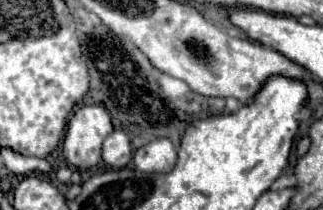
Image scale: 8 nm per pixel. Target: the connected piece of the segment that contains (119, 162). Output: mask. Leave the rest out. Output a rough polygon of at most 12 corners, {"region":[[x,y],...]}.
{"region":[[123,131],[103,141],[103,161],[115,169],[133,157],[131,141]]}

